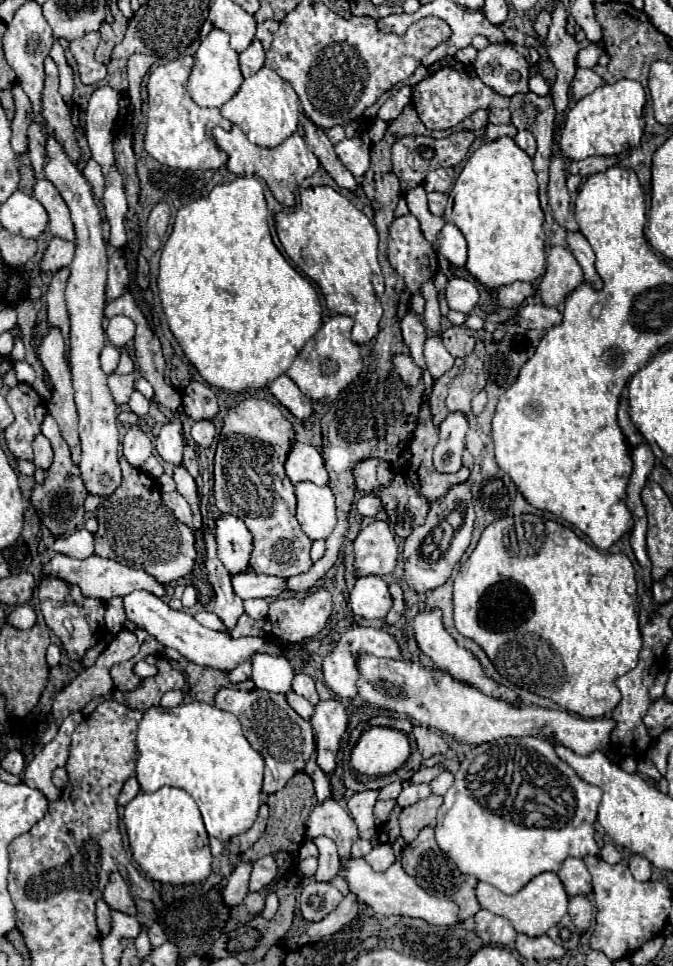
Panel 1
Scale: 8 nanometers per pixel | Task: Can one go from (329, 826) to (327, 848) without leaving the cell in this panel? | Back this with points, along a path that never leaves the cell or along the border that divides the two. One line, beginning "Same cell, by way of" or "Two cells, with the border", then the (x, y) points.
Two cells, with the border (313, 839), (319, 838), (320, 836), (327, 836), (328, 838), (334, 840), (337, 846), (339, 859), (342, 860)

